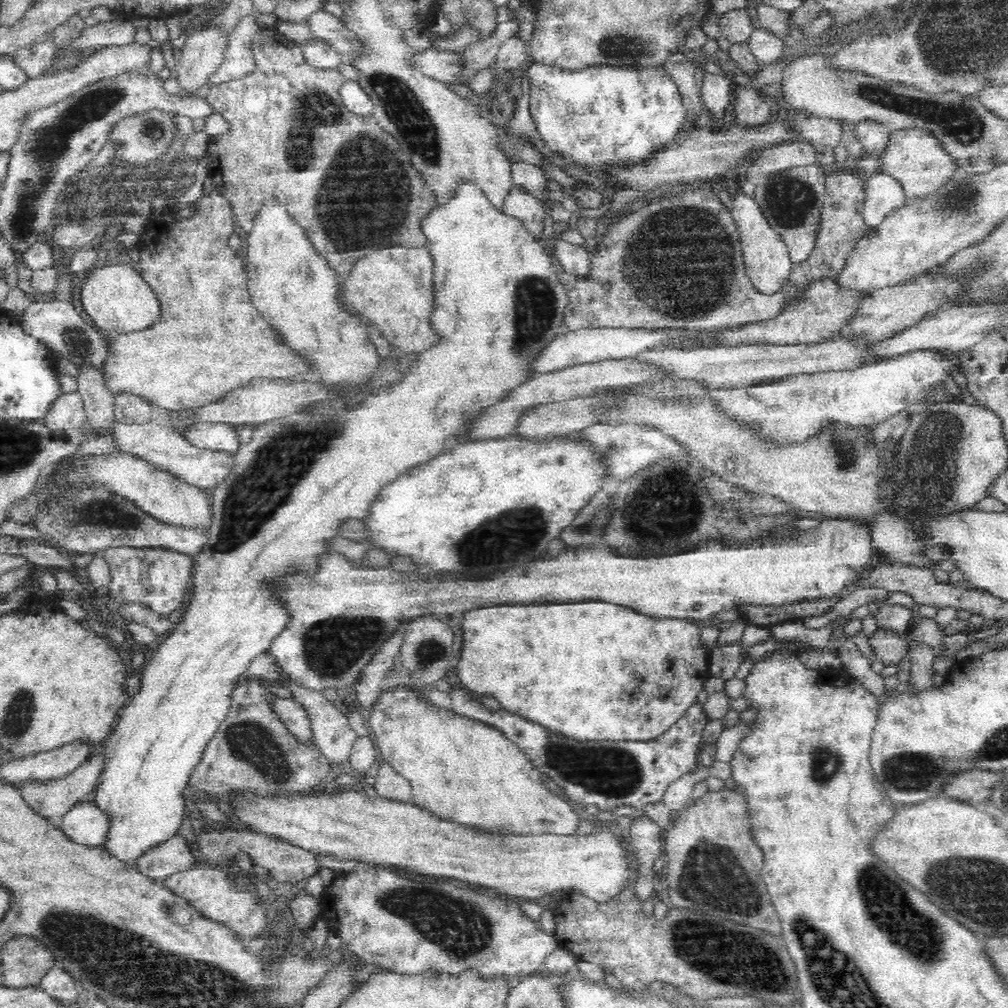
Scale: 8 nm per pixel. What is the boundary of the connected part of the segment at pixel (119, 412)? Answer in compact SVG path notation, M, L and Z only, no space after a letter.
M117 394L113 410L115 421L120 424L145 424L152 420L152 405L135 394Z

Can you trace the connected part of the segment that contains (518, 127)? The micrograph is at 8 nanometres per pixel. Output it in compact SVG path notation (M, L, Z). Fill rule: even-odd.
M523 76L520 82L526 82L528 92L522 91L522 94L515 94L517 100L515 104L515 113L514 117L505 125L506 131L514 131L516 135L530 136L534 144L538 147L542 147L544 146L543 140L539 135L536 123L529 111L530 81L528 81L528 76L526 78Z

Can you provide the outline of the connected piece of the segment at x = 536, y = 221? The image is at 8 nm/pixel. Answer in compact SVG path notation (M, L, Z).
M513 184L504 202L503 212L520 221L522 227L526 227L528 234L536 237L542 235L546 210L533 196L525 194L523 188Z

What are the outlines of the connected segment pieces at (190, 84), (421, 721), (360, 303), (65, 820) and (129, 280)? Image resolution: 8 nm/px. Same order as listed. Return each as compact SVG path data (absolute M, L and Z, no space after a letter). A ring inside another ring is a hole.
M213 28L194 31L186 38L172 74L176 76L178 86L188 97L196 97L196 92L217 72L226 41L227 36Z
M405 684L380 692L374 701L368 724L380 750L378 756L383 762L389 763L394 772L409 780L413 794L411 802L442 820L501 835L539 835L550 832L564 836L577 832L580 826L580 816L562 794L552 792L540 782L540 772L532 766L524 751L489 724L440 707Z
M390 245L377 248L364 256L359 256L353 267L344 276L340 276L337 301L348 314L359 318L366 326L376 328L376 332L382 338L386 338L389 346L403 356L411 356L424 352L439 339L431 330L429 323L434 300L432 277L433 264L427 247Z
M90 800L81 802L62 817L61 829L74 842L104 847L110 834L110 815Z
M106 264L93 267L85 273L85 281L80 296L84 310L91 316L95 324L110 335L129 333L152 326L160 320L160 302L150 284L142 280L142 276L124 264Z

